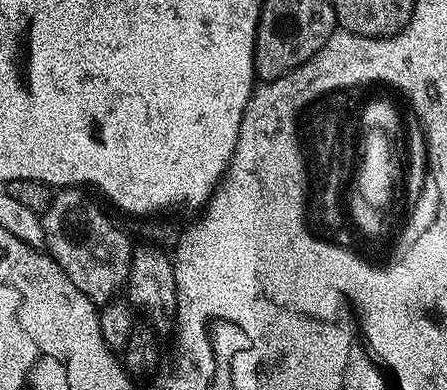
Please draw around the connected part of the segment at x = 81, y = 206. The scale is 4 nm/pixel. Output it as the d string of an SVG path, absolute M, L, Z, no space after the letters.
M82 187L60 188L52 195L49 206L41 213L45 230L45 252L61 266L63 273L95 305L116 299L115 292L124 287L130 274L133 244L111 221L107 212L95 205L96 197Z

